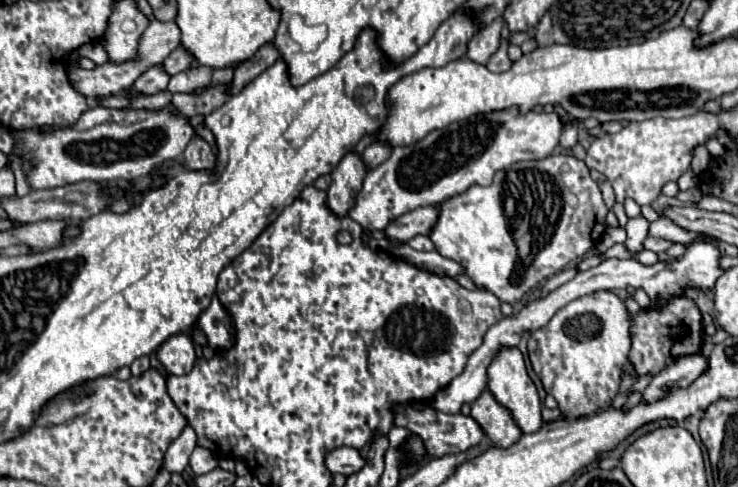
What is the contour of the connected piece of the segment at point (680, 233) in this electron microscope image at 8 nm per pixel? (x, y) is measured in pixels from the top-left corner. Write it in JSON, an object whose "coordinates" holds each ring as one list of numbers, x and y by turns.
{"coordinates":[[661,216,657,222,651,222,651,224,649,224,647,236,651,236,651,238,665,238,665,240,671,240,671,242,681,242,681,244,691,244,691,242,695,242,695,240,699,240,699,238,703,236,705,240,711,242,709,236,683,230,683,228,679,228,677,224,673,224,671,220,667,220,667,218,663,218,663,216]]}

